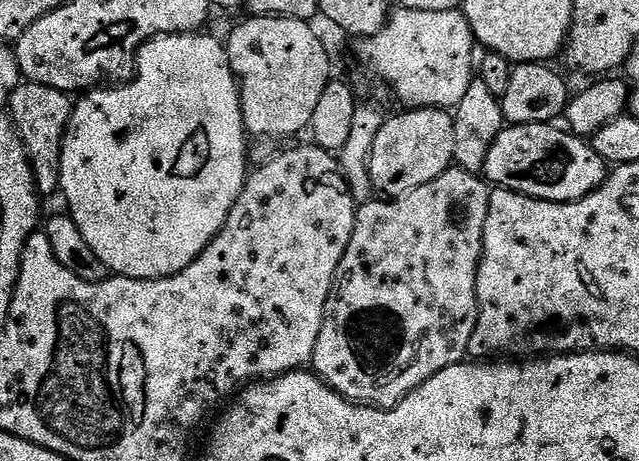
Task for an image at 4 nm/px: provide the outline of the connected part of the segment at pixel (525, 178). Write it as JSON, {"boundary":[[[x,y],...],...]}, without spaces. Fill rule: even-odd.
{"boundary":[[[515,123],[503,126],[502,131],[486,150],[484,175],[486,173],[487,176],[485,175],[485,178],[495,188],[517,191],[520,195],[543,199],[549,203],[571,203],[595,191],[605,181],[608,165],[594,152],[593,146],[585,138],[566,129],[557,131],[556,128],[557,126],[549,123]]]}

